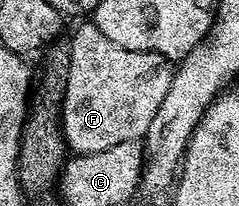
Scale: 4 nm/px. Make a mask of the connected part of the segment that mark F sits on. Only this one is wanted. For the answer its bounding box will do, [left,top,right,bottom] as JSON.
[61,24,174,156]

